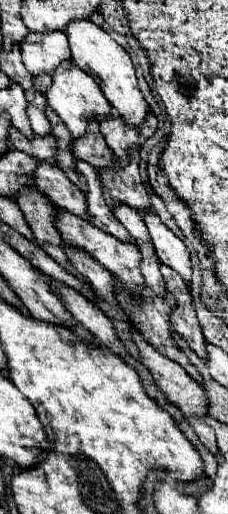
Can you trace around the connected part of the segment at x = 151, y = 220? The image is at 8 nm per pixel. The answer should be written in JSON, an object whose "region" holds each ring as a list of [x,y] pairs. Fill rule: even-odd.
{"region":[[[153,213],[153,215],[143,215],[143,221],[151,233],[153,245],[155,245],[155,253],[159,257],[159,261],[167,267],[171,267],[173,271],[177,271],[183,281],[189,285],[191,283],[191,255],[189,249],[185,247],[185,243],[175,237],[163,223],[161,219]]]}

